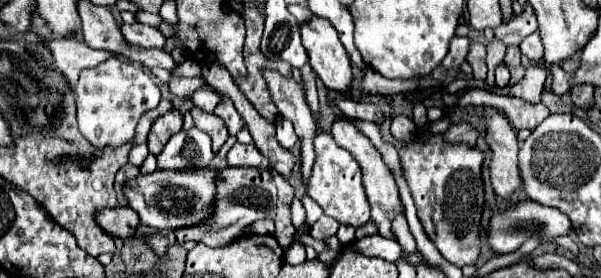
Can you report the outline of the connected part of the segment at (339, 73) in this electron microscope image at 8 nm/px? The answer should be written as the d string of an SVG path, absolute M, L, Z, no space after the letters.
M313 17L309 23L301 25L301 37L309 53L309 63L323 85L339 93L351 93L353 71L349 53L339 41L333 25L323 21L323 17Z

